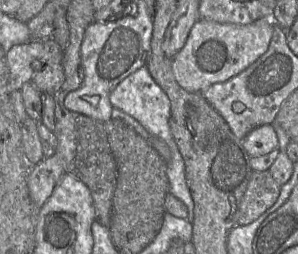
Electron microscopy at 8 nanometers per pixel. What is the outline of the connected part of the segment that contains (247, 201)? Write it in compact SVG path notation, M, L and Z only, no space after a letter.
M269 170L253 172L236 214L236 225L255 221L277 201L281 191Z

